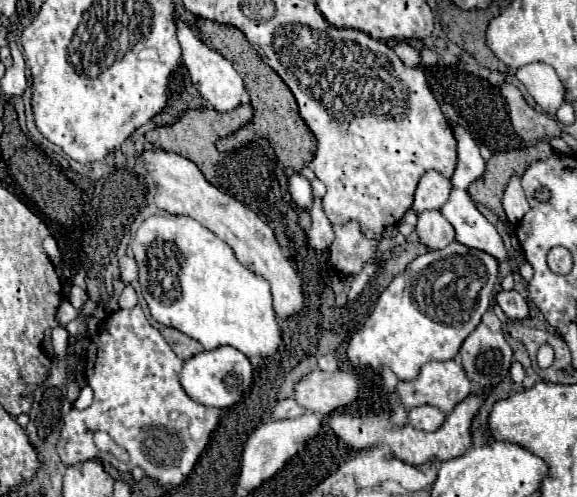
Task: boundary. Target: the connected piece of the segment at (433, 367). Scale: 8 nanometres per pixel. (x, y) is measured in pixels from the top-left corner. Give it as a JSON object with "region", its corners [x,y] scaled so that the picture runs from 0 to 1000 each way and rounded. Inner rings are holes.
{"region":[[[776,724],[776,728],[742,728],[728,740],[728,753],[718,769],[704,769],[704,765],[690,765],[690,777],[686,777],[686,793],[690,793],[690,805],[693,813],[700,817],[700,825],[714,825],[714,817],[735,817],[735,813],[745,813],[745,817],[756,817],[759,825],[766,825],[769,833],[783,829],[787,817],[794,809],[801,809],[804,801],[815,797],[815,765],[808,761],[804,753],[804,740],[794,736],[787,724]]]}

